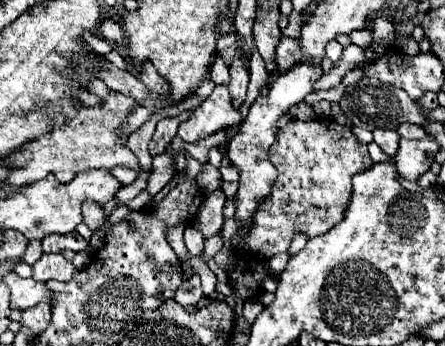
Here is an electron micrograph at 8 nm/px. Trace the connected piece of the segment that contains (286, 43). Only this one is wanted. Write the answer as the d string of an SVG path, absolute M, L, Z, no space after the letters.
M283 36L283 38L279 40L279 44L277 44L277 56L275 56L277 68L279 68L281 72L287 72L293 64L301 62L301 58L303 58L303 54L299 52L297 40Z

